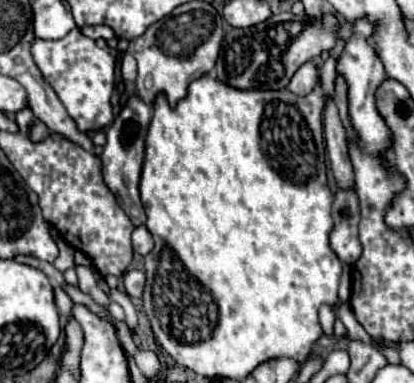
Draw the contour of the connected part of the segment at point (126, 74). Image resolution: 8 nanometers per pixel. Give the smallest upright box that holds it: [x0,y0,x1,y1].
[121,53,137,81]

